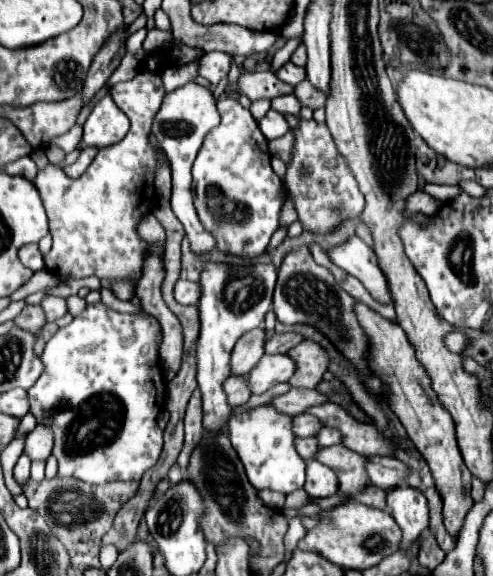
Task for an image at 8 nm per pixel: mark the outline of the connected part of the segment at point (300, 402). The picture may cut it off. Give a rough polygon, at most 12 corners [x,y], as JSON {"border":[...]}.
{"border":[[290,389],[270,403],[278,413],[298,415],[326,397],[316,389]]}

